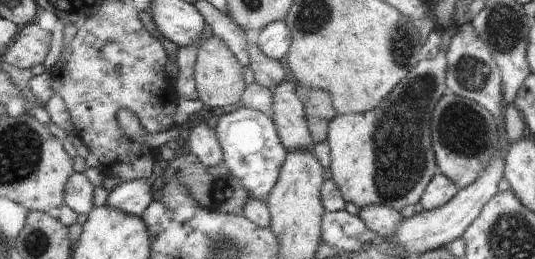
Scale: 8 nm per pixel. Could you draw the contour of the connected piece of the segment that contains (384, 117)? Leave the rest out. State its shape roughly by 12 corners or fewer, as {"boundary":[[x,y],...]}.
{"boundary":[[447,45],[328,124],[346,203],[416,205],[439,173]]}

